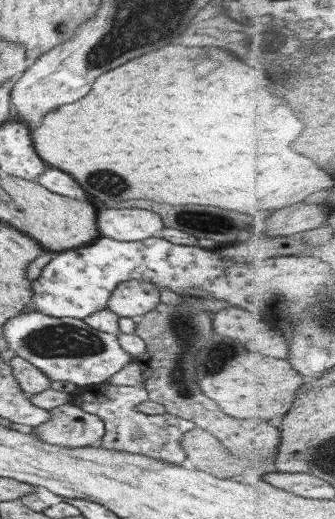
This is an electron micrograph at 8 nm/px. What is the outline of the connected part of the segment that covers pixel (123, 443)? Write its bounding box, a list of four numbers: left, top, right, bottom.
[71,382,195,464]

